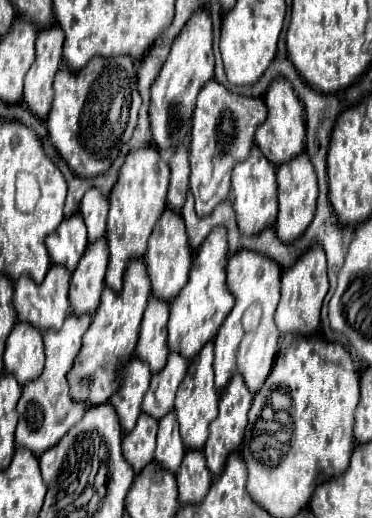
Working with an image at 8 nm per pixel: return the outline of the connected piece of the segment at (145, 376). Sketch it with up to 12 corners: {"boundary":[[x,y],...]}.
{"boundary":[[132,359],[112,395],[122,429],[130,433],[142,413],[150,369]]}

